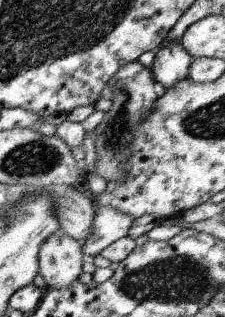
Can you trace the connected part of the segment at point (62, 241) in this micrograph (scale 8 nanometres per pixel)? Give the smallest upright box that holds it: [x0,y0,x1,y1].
[39,231,83,290]

